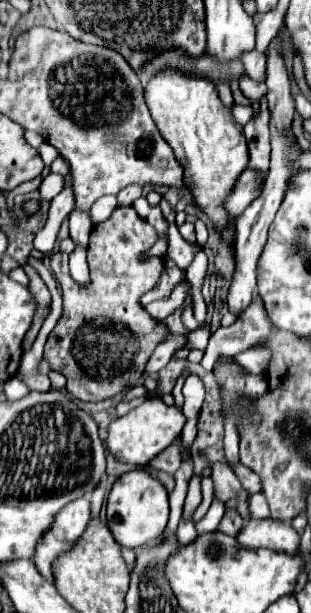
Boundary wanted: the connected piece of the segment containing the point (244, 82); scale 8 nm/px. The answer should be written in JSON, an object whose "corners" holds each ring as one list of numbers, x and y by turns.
{"corners":[[243,75,243,77,239,79,239,87,241,87,243,95,249,97,249,99,253,99,253,101,257,101,257,97,261,97,261,95,267,93,265,85,261,85,259,81,253,81,249,75]]}

